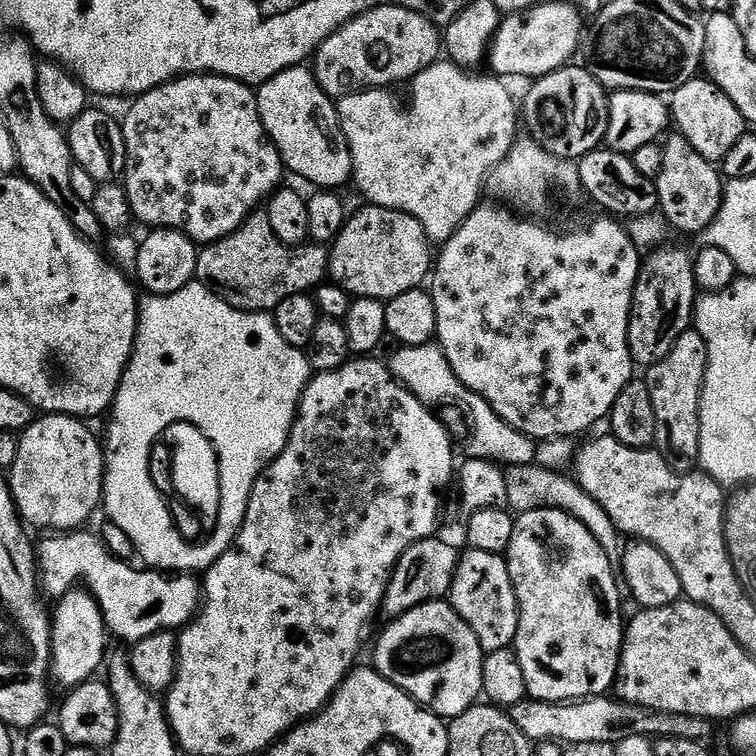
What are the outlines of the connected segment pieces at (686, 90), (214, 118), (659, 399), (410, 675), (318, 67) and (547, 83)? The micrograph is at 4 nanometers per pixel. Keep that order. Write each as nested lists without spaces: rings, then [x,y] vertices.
[[[697,78],[686,82],[670,96],[670,116],[678,127],[679,135],[685,136],[702,154],[702,158],[713,162],[723,162],[726,154],[734,147],[734,142],[746,134],[746,123],[734,102],[709,78]]]
[[[185,74],[177,79],[168,81],[167,84],[159,84],[149,92],[141,92],[131,101],[132,109],[122,116],[124,129],[124,141],[126,142],[126,166],[122,183],[126,194],[130,198],[132,215],[137,221],[149,224],[149,229],[173,228],[184,236],[189,236],[192,243],[197,246],[213,244],[216,240],[226,238],[234,230],[242,226],[242,222],[248,217],[248,213],[257,211],[271,197],[272,193],[281,187],[280,179],[286,176],[283,160],[280,152],[274,146],[274,142],[268,136],[268,131],[262,126],[262,118],[258,110],[256,92],[249,85],[242,84],[238,80],[231,80],[229,76],[213,76],[211,74]]]
[[[690,327],[679,336],[678,342],[674,342],[674,346],[670,346],[670,354],[666,354],[666,358],[662,358],[662,362],[658,362],[646,372],[650,402],[654,402],[655,451],[659,452],[666,462],[666,466],[670,466],[675,472],[681,474],[693,471],[700,462],[700,399],[704,389],[707,365],[706,338],[702,338],[702,334],[698,334],[695,327]]]
[[[441,598],[420,604],[391,621],[392,625],[376,644],[376,671],[382,673],[394,686],[401,688],[417,704],[441,718],[461,716],[481,699],[484,690],[485,652],[470,626],[453,610],[447,599]]]
[[[395,2],[381,3],[379,6],[363,12],[348,23],[340,25],[332,35],[320,43],[314,53],[314,75],[325,94],[333,98],[349,96],[370,88],[388,88],[403,82],[411,82],[422,70],[437,63],[442,56],[442,36],[437,25],[430,23],[422,14],[414,14],[405,8],[399,8]]]
[[[565,66],[556,72],[531,81],[532,89],[522,96],[522,124],[528,127],[527,135],[538,147],[546,150],[557,161],[572,160],[578,162],[586,154],[604,144],[604,135],[608,129],[608,98],[609,93],[603,84],[592,77],[587,67],[572,68]]]

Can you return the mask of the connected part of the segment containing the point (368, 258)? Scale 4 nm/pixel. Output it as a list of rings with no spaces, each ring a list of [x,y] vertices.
[[[364,206],[361,212],[347,217],[344,229],[330,248],[330,276],[340,287],[345,288],[349,296],[365,296],[371,300],[385,302],[406,294],[406,290],[421,287],[429,279],[434,268],[434,246],[428,240],[422,222],[405,212],[395,212],[392,208]]]

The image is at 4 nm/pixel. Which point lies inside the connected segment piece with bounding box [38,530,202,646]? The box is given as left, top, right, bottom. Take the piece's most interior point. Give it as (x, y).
(135, 604)

